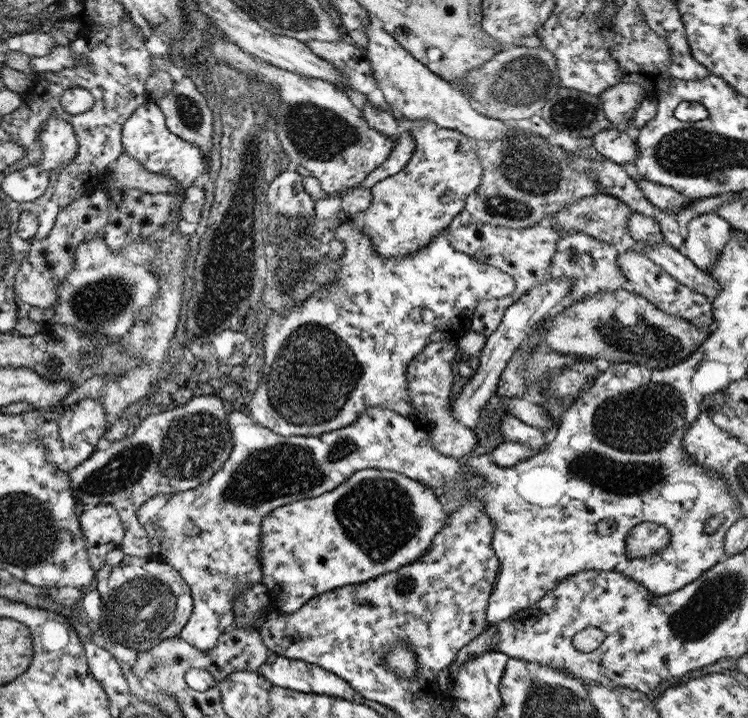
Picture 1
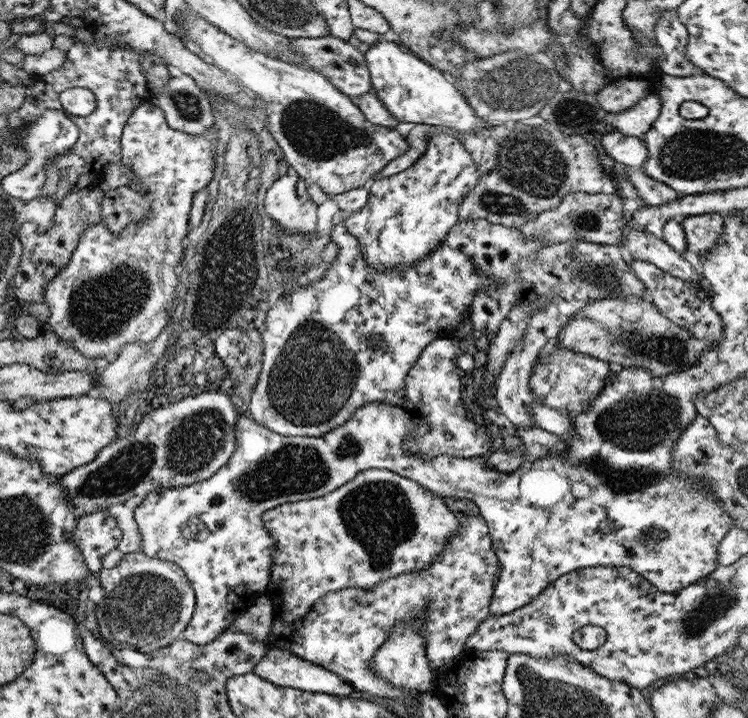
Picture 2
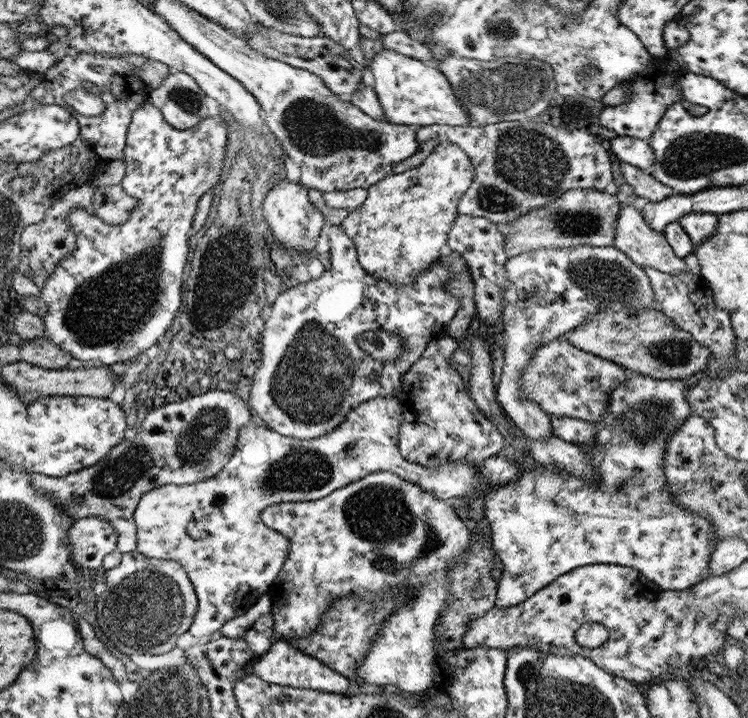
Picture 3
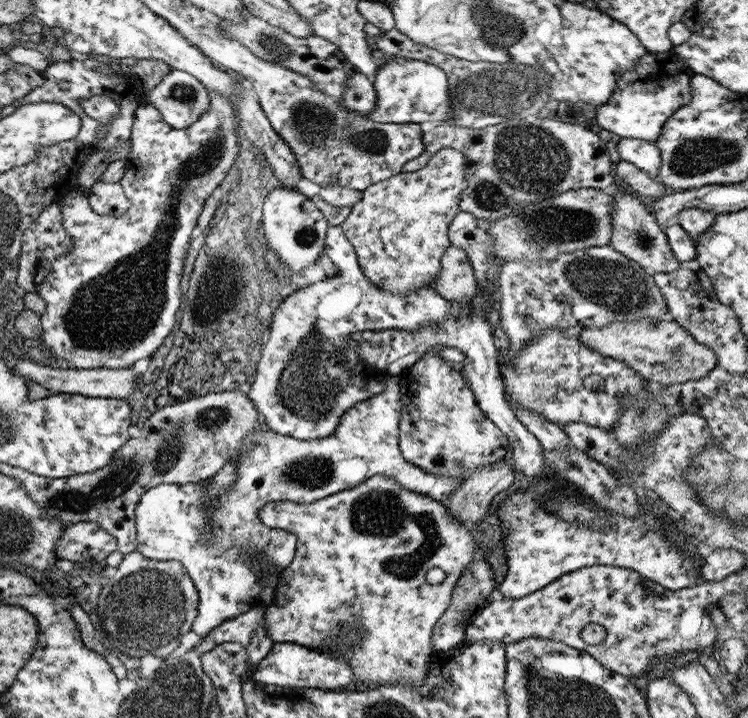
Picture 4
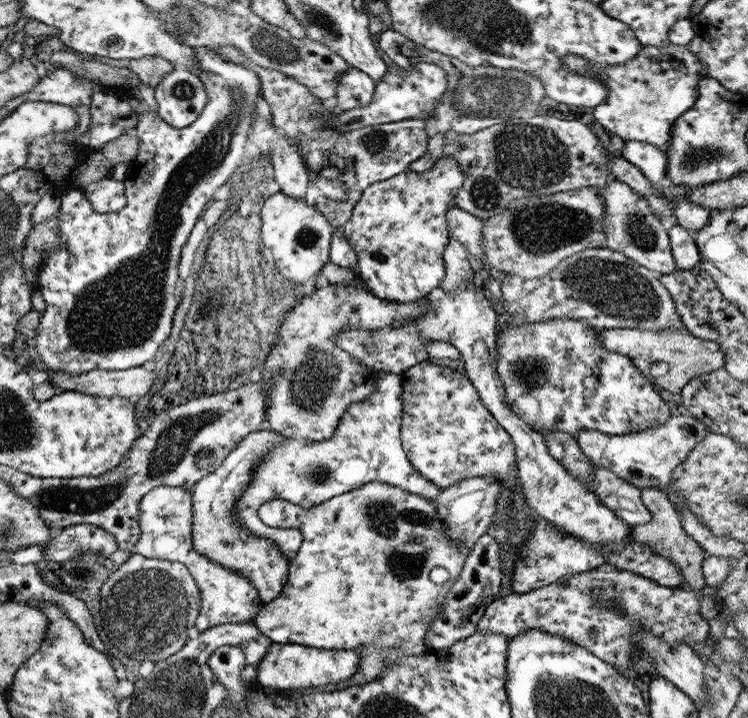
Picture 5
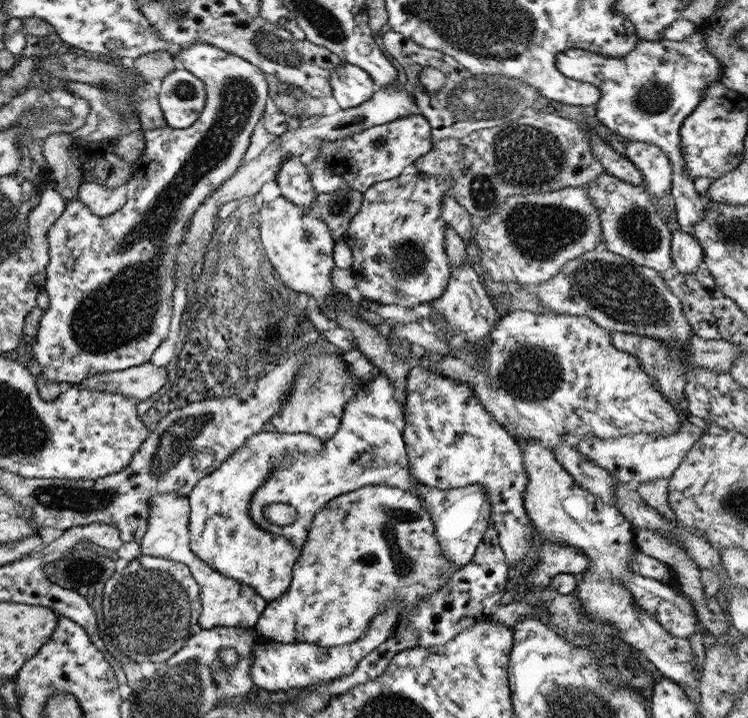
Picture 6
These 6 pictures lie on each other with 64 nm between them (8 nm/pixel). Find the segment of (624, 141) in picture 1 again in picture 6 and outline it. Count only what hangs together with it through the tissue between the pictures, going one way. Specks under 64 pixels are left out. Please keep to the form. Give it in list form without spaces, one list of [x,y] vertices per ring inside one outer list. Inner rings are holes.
[[[629,141],[624,156],[642,177],[642,185],[655,199],[670,194],[672,169],[666,155],[657,146]]]

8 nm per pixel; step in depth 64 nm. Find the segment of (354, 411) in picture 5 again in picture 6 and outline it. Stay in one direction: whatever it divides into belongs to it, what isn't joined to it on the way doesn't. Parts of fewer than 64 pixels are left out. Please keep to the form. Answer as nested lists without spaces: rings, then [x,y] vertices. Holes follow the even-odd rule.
[[[378,372],[370,383],[357,389],[355,397],[343,405],[339,423],[339,429],[335,435],[329,440],[321,442],[321,450],[317,450],[317,454],[299,454],[297,458],[291,458],[289,464],[285,464],[285,462],[281,466],[277,464],[277,468],[271,470],[269,478],[263,480],[263,484],[253,492],[251,500],[247,502],[247,515],[251,515],[251,519],[258,523],[263,530],[281,535],[281,537],[289,539],[293,545],[302,545],[307,536],[307,528],[311,526],[311,518],[313,518],[315,510],[321,509],[327,500],[331,500],[339,494],[375,484],[395,487],[405,492],[415,492],[415,487],[421,482],[415,480],[411,476],[411,472],[407,470],[406,452],[401,438],[405,427],[403,410],[401,404],[395,400],[395,386],[391,384],[391,380],[385,378],[385,374]],[[275,502],[283,502],[283,504],[295,508],[295,521],[293,523],[275,525],[263,517],[263,508],[275,504]]]

